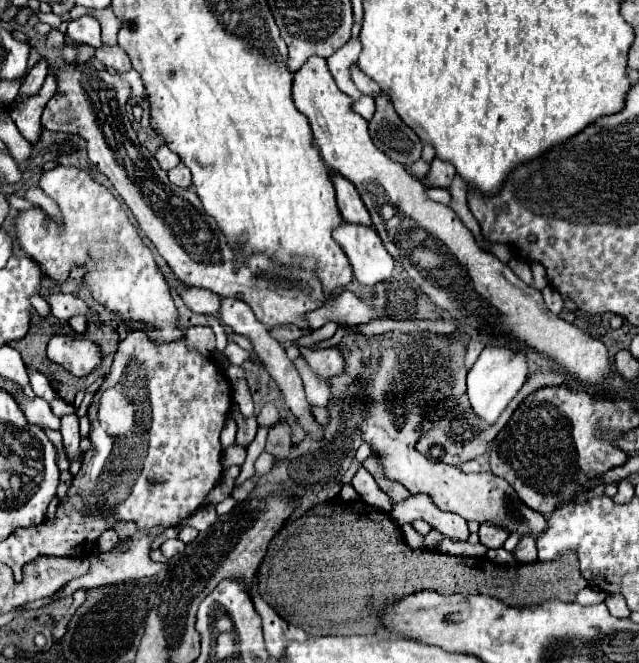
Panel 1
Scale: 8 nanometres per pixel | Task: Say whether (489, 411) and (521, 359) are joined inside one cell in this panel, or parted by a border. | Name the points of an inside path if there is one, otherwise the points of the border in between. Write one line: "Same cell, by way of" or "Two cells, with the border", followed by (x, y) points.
Same cell, by way of (498, 398)

